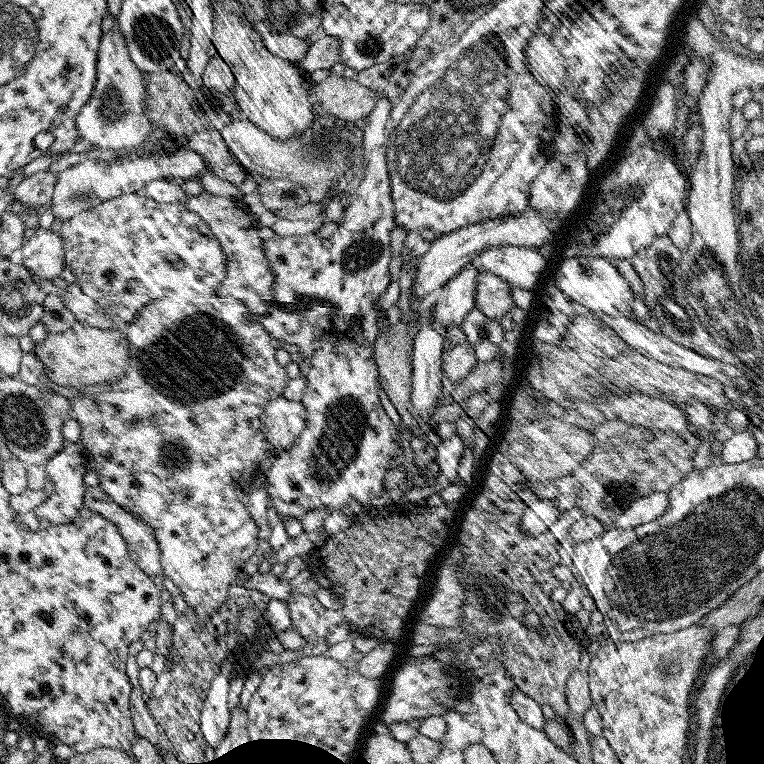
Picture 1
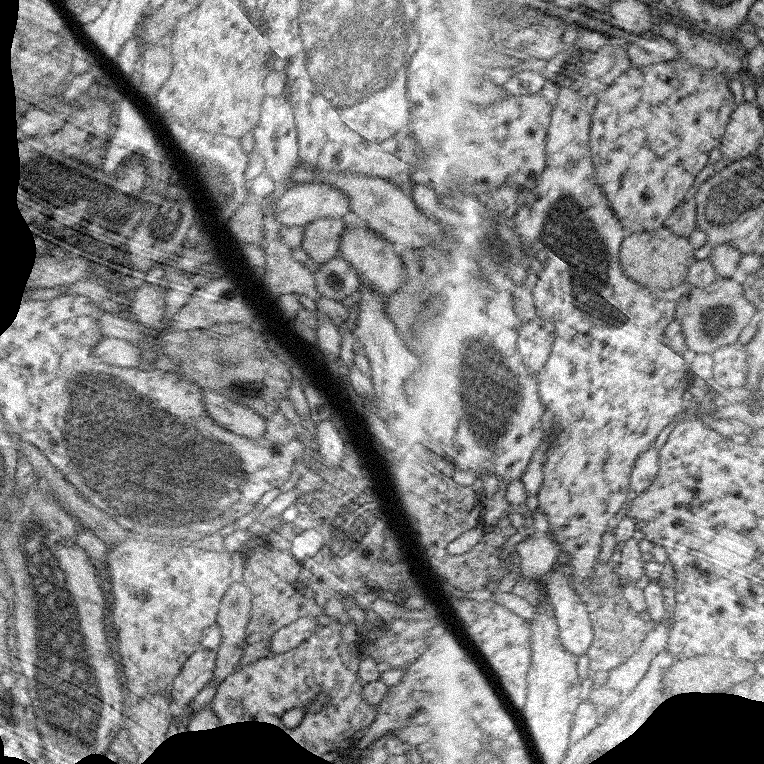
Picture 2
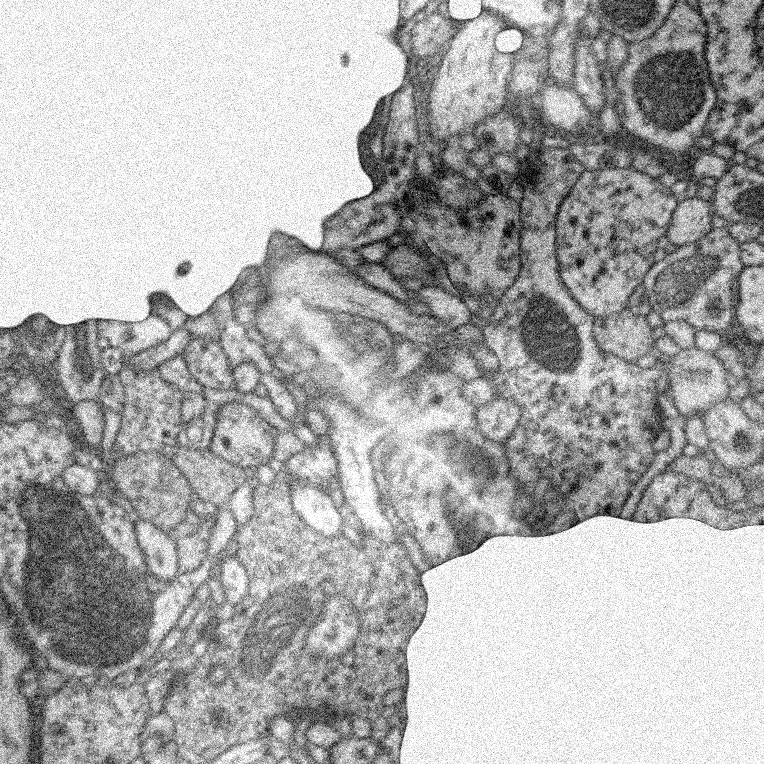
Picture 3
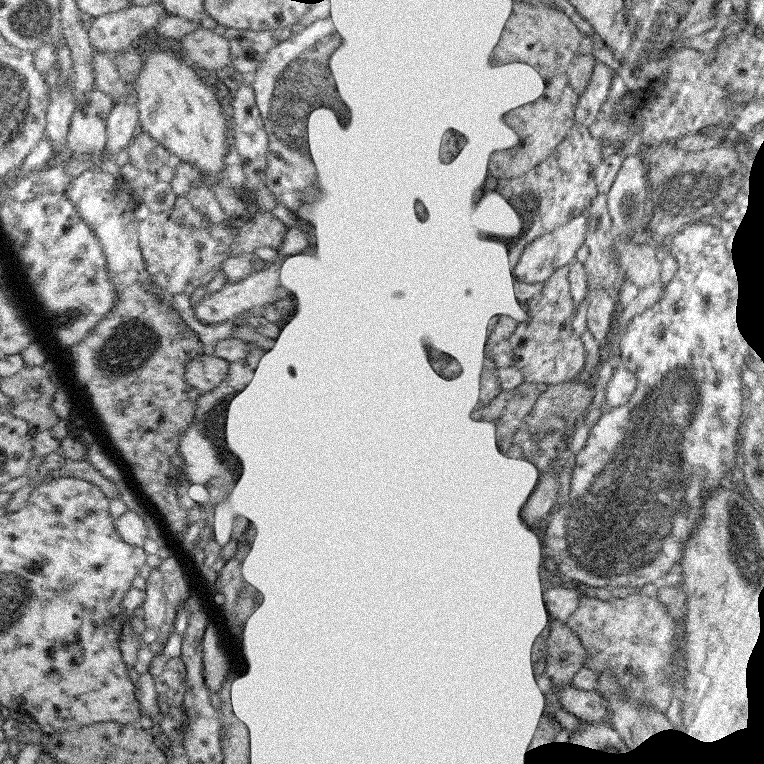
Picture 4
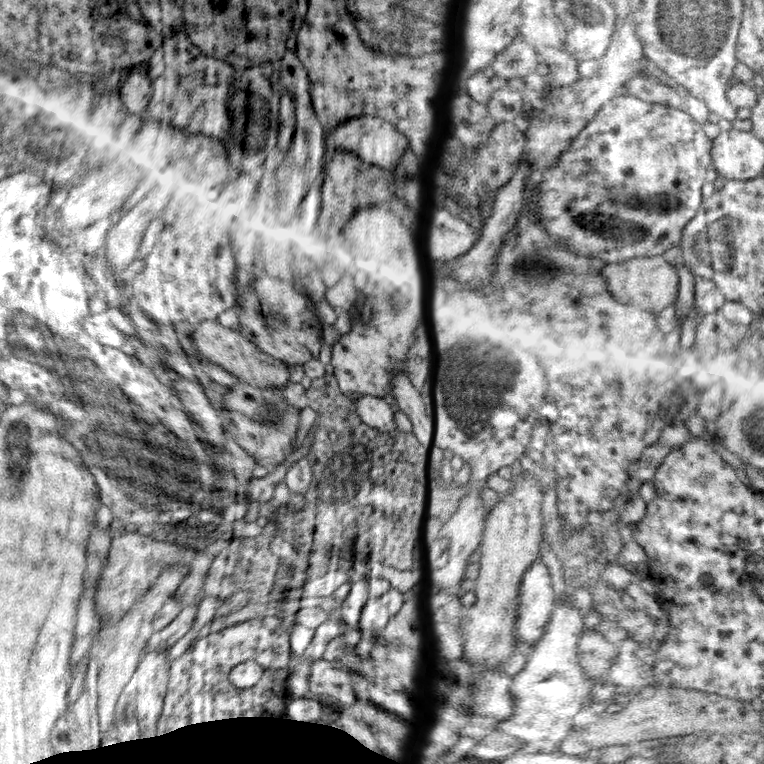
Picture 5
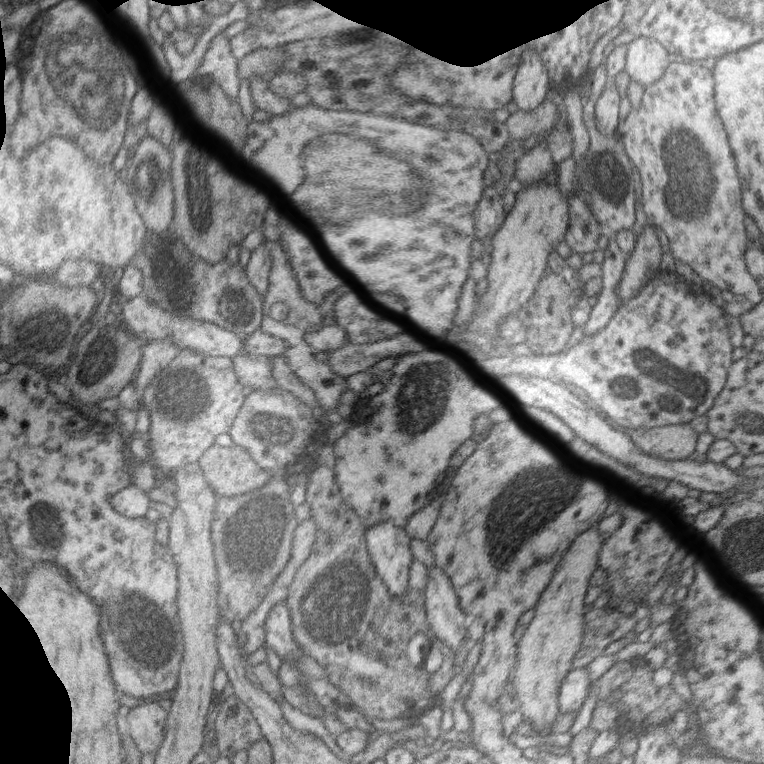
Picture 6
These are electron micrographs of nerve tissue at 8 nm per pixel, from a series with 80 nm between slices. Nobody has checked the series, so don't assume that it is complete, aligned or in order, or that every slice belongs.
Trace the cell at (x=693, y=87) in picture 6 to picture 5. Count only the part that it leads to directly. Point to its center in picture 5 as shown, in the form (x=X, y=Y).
(x=689, y=12)

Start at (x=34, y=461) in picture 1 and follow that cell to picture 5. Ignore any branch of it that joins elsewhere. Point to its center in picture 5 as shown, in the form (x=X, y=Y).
(x=714, y=332)

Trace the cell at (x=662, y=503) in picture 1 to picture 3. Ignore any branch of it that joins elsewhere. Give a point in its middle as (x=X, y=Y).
(x=161, y=551)

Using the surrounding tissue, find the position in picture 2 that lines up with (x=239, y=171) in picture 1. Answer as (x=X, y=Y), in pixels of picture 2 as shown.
(x=581, y=22)

